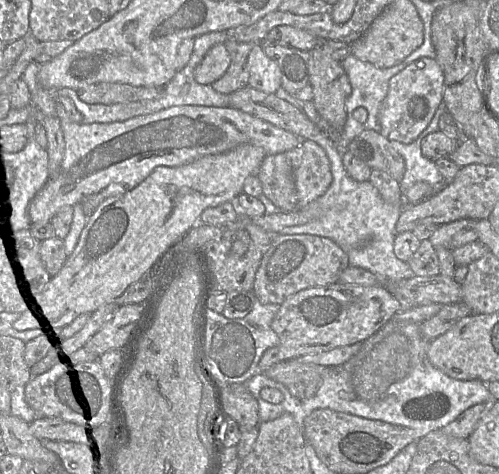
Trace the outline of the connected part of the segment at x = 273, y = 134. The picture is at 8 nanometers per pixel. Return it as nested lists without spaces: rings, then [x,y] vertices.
[[[56,94],[54,96],[54,100],[56,105],[56,114],[57,117],[60,120],[63,136],[65,140],[65,150],[64,150],[64,156],[63,160],[61,162],[60,166],[60,172],[56,178],[49,178],[45,185],[33,196],[33,198],[30,200],[30,202],[27,205],[27,213],[29,217],[29,221],[47,221],[51,220],[51,218],[64,206],[74,206],[77,203],[80,203],[84,198],[90,196],[90,195],[98,195],[102,198],[108,198],[112,196],[118,196],[122,195],[127,191],[132,190],[137,185],[139,185],[143,180],[145,180],[151,172],[158,166],[168,166],[168,167],[178,167],[181,165],[185,165],[188,163],[191,163],[195,161],[196,159],[199,159],[206,155],[214,155],[214,154],[220,154],[227,152],[237,145],[240,144],[253,144],[256,146],[259,146],[264,149],[266,155],[275,155],[278,153],[285,153],[295,147],[297,147],[300,142],[302,141],[300,138],[298,138],[293,133],[286,131],[284,129],[281,129],[279,127],[274,126],[271,123],[268,123],[262,119],[259,119],[257,117],[254,117],[248,113],[245,113],[243,111],[240,111],[238,109],[232,108],[232,107],[212,107],[212,106],[199,106],[199,105],[181,105],[181,106],[173,106],[169,107],[167,109],[163,109],[161,111],[142,115],[142,116],[136,116],[133,118],[130,118],[125,121],[117,121],[117,122],[111,122],[111,123],[91,123],[91,124],[85,124],[85,123],[76,123],[72,121],[66,111],[64,110],[63,106],[56,100]]]

